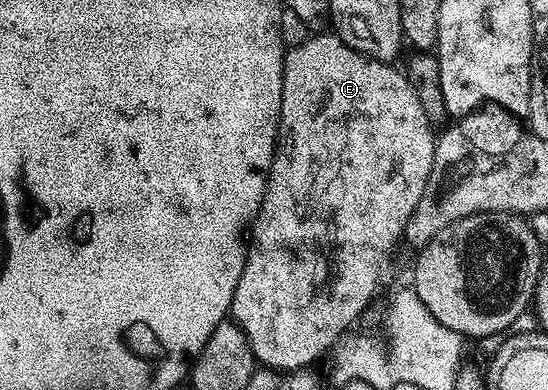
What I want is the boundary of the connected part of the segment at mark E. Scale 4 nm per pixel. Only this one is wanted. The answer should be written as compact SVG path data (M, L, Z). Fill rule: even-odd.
M314 34L300 46L289 49L282 62L282 101L278 134L280 147L274 153L274 164L270 167L270 179L266 182L266 196L252 225L252 243L248 248L248 259L240 282L236 282L236 294L232 294L230 316L239 324L254 351L254 359L259 365L275 370L306 370L329 353L334 345L351 331L350 323L365 310L378 288L382 267L394 252L398 240L403 239L408 218L416 210L432 170L432 158L436 143L432 121L426 116L416 90L410 84L405 71L394 69L393 63L373 60L363 52L349 48L336 34Z

